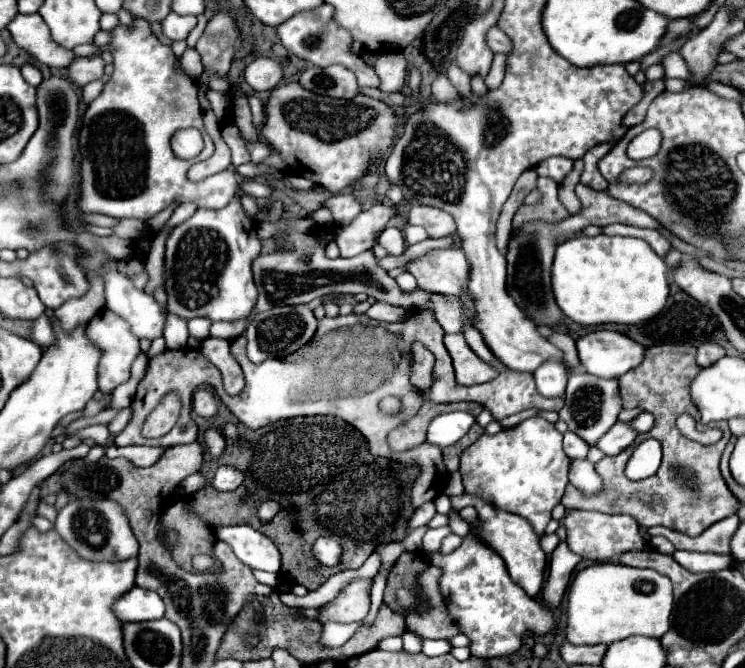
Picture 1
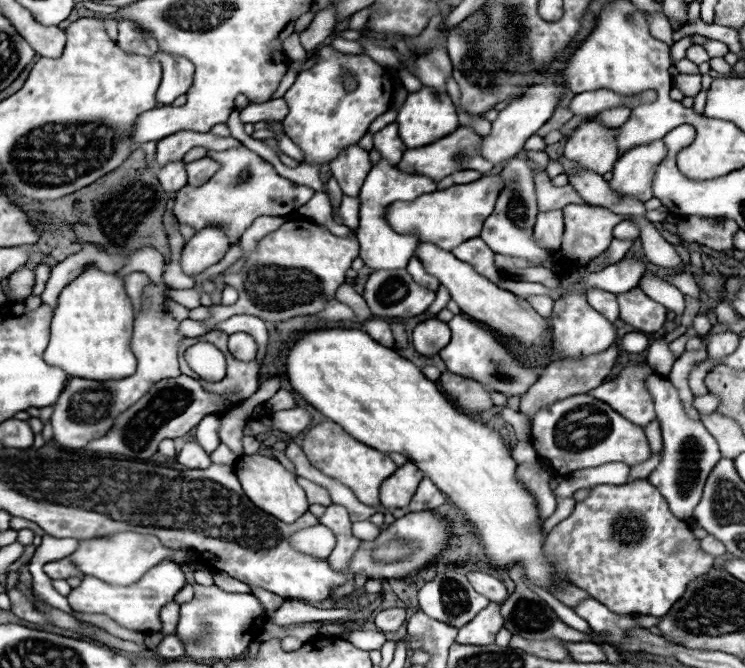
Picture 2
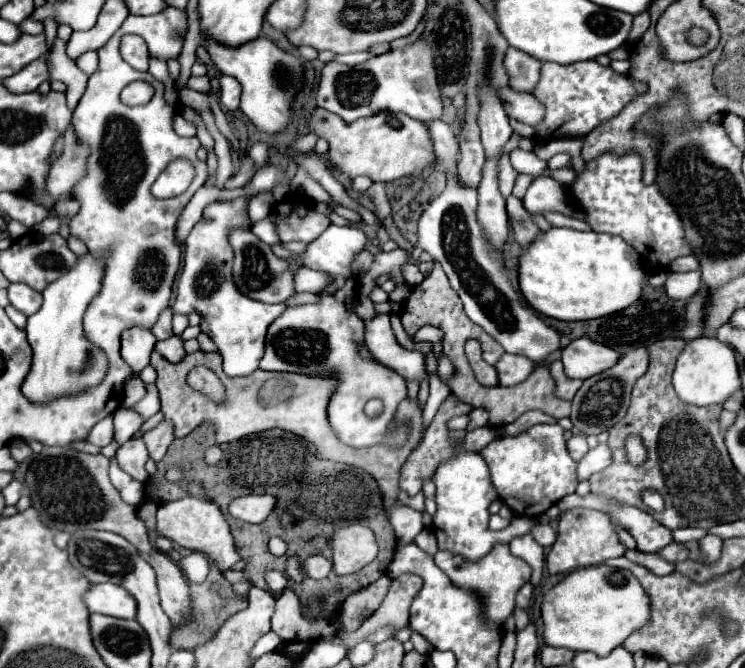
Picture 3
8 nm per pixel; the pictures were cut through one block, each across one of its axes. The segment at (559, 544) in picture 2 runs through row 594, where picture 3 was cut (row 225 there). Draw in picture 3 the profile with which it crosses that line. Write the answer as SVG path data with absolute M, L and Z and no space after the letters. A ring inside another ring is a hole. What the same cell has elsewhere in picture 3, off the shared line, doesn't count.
M604 154L604 158L588 162L586 170L578 174L578 180L572 184L572 196L586 212L594 232L620 236L652 266L666 268L674 258L690 254L688 244L684 242L684 226L674 206L660 194L658 186L644 186L640 174L640 158L630 154L628 158L612 158L612 154Z

